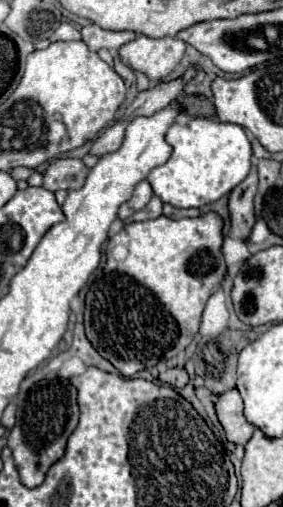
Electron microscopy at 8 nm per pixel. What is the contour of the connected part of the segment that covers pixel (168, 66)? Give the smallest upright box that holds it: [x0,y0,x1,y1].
[118,36,186,80]

